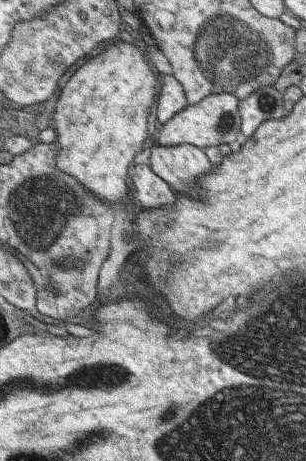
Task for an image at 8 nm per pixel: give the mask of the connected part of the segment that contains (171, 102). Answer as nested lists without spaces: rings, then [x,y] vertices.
[[[159,72],[158,76],[161,82],[161,91],[160,97],[157,98],[156,112],[157,120],[163,123],[181,112],[181,109],[185,108],[188,102],[175,76],[159,74]]]

